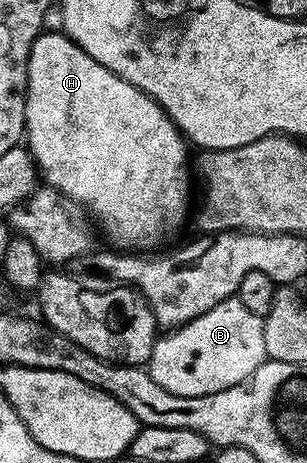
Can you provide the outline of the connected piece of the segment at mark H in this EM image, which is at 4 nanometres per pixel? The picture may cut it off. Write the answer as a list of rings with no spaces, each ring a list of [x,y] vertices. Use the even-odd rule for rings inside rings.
[[[43,31],[33,40],[33,46],[29,52],[29,66],[27,67],[27,91],[25,92],[25,136],[24,144],[27,146],[29,154],[33,157],[33,164],[37,166],[40,180],[48,188],[55,190],[62,197],[68,199],[74,206],[80,207],[90,218],[101,224],[101,229],[105,232],[105,237],[110,241],[110,246],[121,251],[153,251],[165,233],[173,233],[185,221],[185,216],[189,213],[189,153],[187,142],[177,129],[177,124],[163,111],[163,107],[155,99],[151,99],[139,87],[119,79],[103,63],[95,63],[83,47],[79,47],[64,32],[49,33]]]

